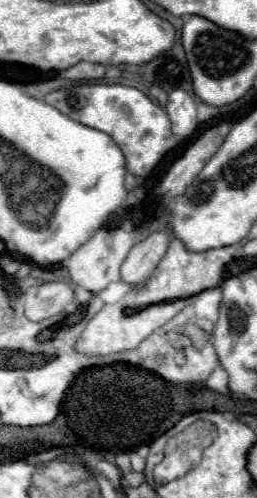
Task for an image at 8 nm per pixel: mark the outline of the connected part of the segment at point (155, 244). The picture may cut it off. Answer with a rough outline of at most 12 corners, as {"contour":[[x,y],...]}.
{"contour":[[169,230],[137,242],[121,266],[121,278],[143,284],[171,242]]}

